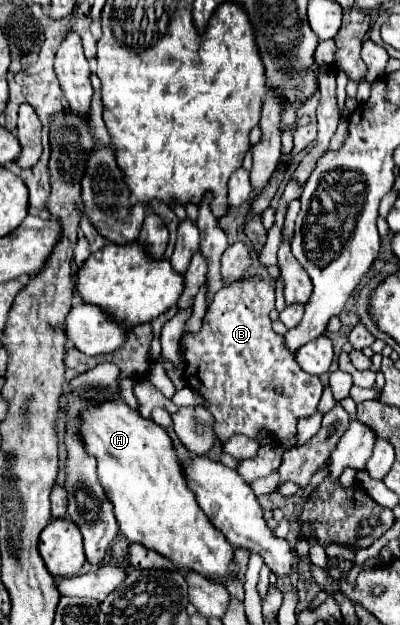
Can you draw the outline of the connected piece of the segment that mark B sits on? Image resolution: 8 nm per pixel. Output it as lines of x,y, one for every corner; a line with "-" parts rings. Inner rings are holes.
245,277
229,287
223,287
213,297
207,315
203,319
203,327
199,333
183,333
181,347
185,355
185,379
187,385
203,399
203,407
213,415
215,425
213,431
217,439
227,443
233,435
245,435
249,439
259,439
261,431
269,431
277,441
291,439
297,433
297,421
301,417
311,417
317,411
323,383
319,377
305,373
295,361
285,345
281,343
281,335
271,329
269,313
275,307
275,291
273,287
259,277

